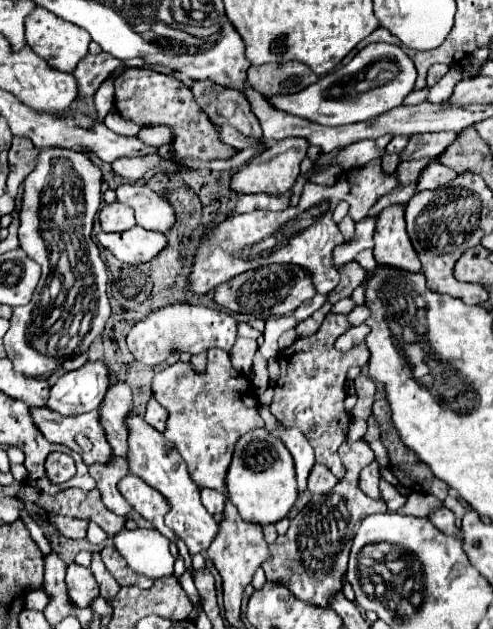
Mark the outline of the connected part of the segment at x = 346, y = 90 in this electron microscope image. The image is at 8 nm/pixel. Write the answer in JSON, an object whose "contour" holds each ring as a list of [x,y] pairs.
{"contour":[[[370,43],[356,57],[332,73],[320,77],[314,85],[294,95],[276,95],[270,103],[276,109],[316,121],[320,125],[350,125],[374,119],[404,103],[406,95],[414,89],[416,67],[412,59],[398,45]]]}

